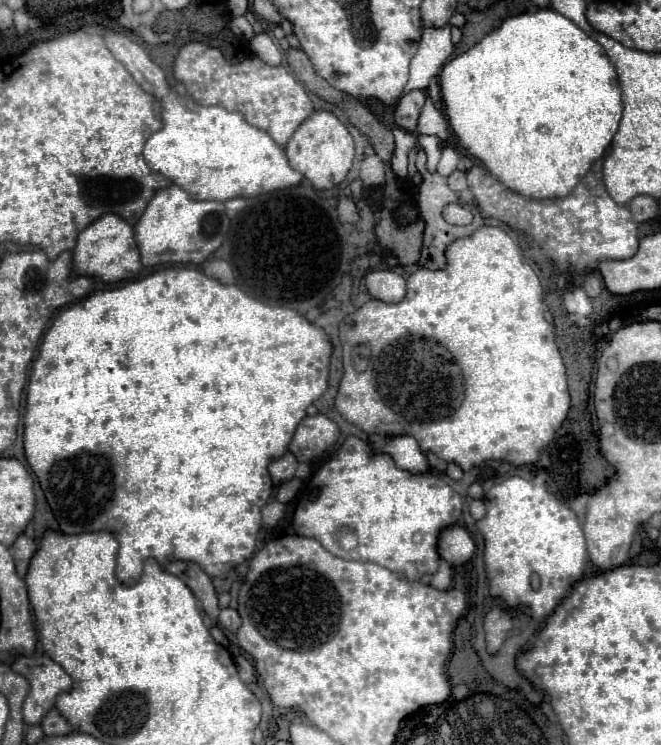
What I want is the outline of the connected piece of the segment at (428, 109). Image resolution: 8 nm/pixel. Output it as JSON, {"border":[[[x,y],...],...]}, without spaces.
{"border":[[[428,99],[422,113],[420,113],[420,119],[418,119],[418,133],[426,133],[426,135],[436,135],[436,137],[444,137],[446,135],[446,119],[436,111],[436,107],[432,105],[432,101]]]}

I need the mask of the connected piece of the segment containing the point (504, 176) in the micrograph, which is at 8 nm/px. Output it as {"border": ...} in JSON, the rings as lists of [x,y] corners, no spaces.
{"border":[[[542,8],[532,13],[525,12],[522,15],[506,19],[496,31],[488,33],[472,49],[454,57],[452,61],[448,61],[442,67],[440,89],[445,114],[448,115],[450,127],[453,133],[456,133],[460,145],[468,153],[478,157],[488,167],[488,171],[494,173],[508,189],[512,189],[512,191],[516,191],[524,197],[532,197],[532,199],[562,199],[566,195],[570,195],[570,191],[578,185],[578,181],[588,173],[592,163],[598,161],[604,155],[604,151],[610,145],[614,133],[618,131],[618,123],[620,123],[620,117],[622,117],[620,85],[618,85],[616,69],[610,63],[608,55],[604,53],[600,43],[596,43],[586,31],[582,31],[578,25],[574,25],[570,19],[566,19],[564,15],[560,15],[558,11],[554,11],[552,8]]]}

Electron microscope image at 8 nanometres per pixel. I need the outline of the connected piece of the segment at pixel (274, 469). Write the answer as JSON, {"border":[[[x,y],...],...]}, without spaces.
{"border":[[[286,453],[284,457],[272,461],[268,471],[270,471],[270,477],[272,477],[274,485],[282,485],[282,483],[290,481],[294,477],[294,473],[296,473],[296,465],[298,463],[296,463],[296,457],[292,453]]]}

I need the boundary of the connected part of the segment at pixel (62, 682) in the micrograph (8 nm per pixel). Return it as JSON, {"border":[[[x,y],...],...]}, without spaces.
{"border":[[[48,655],[18,657],[12,669],[30,681],[30,693],[24,699],[24,721],[36,725],[54,707],[56,695],[72,687],[70,675]]]}

